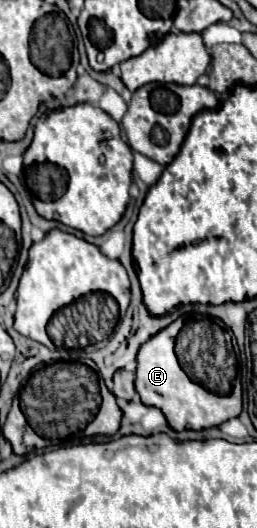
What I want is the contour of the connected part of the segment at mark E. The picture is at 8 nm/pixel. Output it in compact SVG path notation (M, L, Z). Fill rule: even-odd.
M177 318L167 328L159 330L155 336L151 336L145 344L141 344L141 348L137 352L135 388L141 396L141 402L147 406L157 406L169 420L169 426L177 432L181 432L185 428L201 430L201 428L219 426L221 422L241 414L241 386L239 386L239 382L235 382L231 394L217 396L211 390L207 390L205 386L193 382L183 372L183 368L177 362L175 350L173 350L175 334L181 328L181 324L183 324L183 320Z

